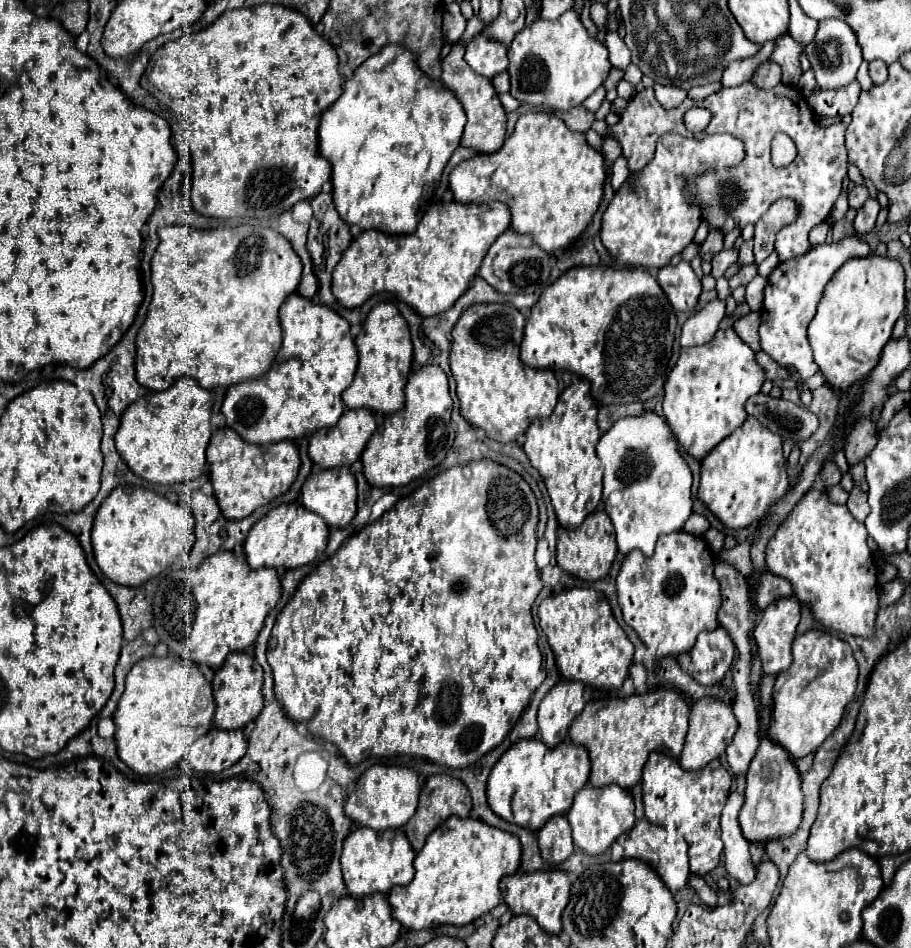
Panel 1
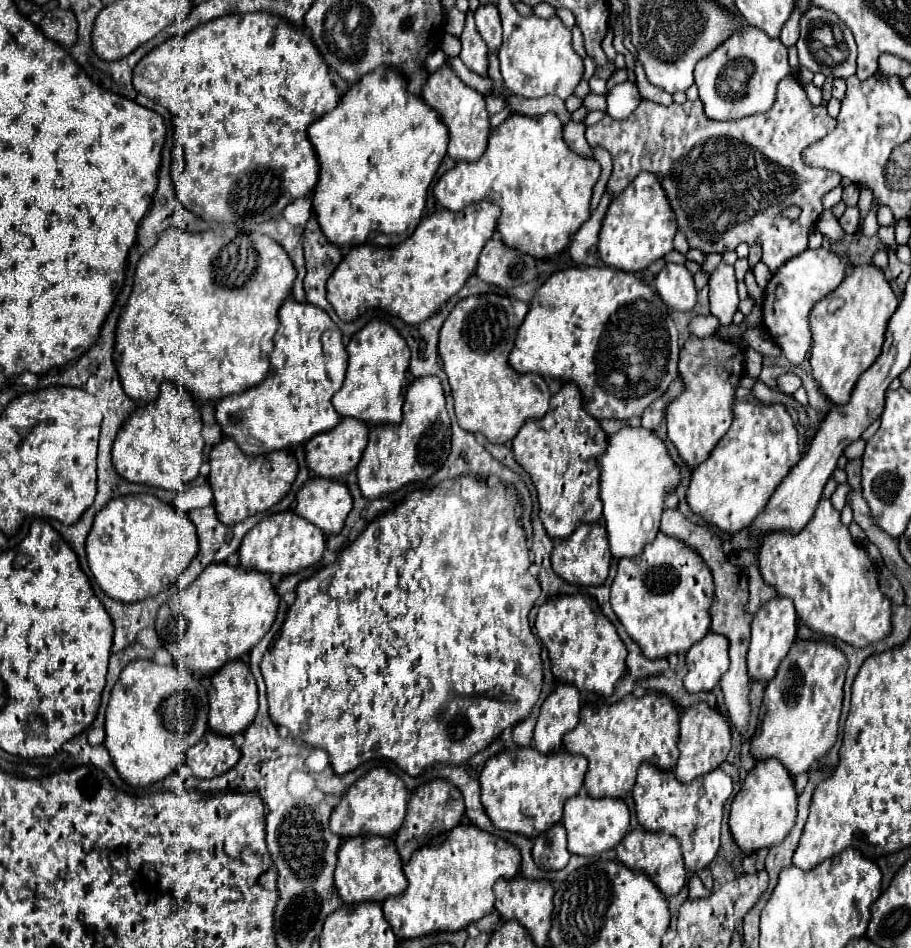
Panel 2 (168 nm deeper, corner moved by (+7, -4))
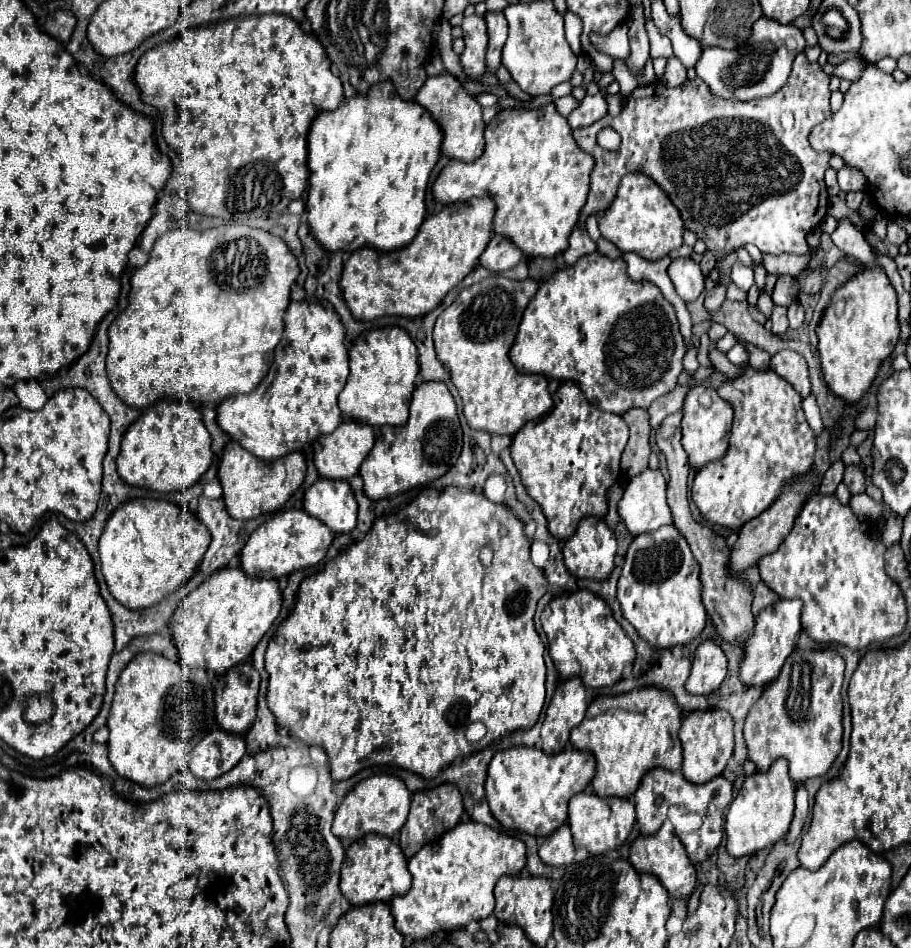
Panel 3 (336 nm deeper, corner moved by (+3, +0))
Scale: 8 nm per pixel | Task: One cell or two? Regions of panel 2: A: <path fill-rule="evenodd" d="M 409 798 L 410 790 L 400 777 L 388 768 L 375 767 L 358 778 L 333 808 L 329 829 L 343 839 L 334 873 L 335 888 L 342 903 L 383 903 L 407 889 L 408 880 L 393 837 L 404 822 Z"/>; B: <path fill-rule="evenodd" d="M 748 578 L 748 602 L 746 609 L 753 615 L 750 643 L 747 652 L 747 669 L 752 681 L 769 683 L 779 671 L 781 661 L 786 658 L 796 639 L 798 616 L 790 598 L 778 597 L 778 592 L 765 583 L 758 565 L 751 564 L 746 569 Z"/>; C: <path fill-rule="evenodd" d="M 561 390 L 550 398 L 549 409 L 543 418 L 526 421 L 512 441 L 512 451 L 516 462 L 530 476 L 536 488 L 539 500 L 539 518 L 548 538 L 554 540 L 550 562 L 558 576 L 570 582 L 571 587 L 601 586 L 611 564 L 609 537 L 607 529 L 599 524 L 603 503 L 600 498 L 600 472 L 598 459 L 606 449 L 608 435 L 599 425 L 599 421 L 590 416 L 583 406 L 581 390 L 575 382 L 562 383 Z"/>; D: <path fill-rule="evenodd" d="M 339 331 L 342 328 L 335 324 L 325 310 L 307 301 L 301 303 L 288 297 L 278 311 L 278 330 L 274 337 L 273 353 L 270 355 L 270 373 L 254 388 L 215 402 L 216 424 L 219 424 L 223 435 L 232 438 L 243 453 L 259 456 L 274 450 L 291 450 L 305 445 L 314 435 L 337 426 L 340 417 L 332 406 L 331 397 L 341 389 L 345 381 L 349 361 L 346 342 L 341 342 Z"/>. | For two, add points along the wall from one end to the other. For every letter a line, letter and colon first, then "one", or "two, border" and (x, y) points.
A: two, border (392, 839), (388, 836), (351, 836), (343, 840)
B: two, border (777, 597), (768, 600), (753, 615)
C: two, border (596, 522), (581, 521), (568, 536), (554, 540)
D: one

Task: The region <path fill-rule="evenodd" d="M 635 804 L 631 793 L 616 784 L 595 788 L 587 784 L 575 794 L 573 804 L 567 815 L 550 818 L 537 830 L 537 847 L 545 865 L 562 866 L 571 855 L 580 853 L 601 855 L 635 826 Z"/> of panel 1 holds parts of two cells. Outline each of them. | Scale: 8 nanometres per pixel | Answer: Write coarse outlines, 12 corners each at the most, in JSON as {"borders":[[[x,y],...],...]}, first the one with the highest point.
{"borders":[[[587,784],[567,813],[576,850],[601,855],[635,826],[631,793]],[[567,815],[537,830],[545,865],[562,866],[577,850]]]}

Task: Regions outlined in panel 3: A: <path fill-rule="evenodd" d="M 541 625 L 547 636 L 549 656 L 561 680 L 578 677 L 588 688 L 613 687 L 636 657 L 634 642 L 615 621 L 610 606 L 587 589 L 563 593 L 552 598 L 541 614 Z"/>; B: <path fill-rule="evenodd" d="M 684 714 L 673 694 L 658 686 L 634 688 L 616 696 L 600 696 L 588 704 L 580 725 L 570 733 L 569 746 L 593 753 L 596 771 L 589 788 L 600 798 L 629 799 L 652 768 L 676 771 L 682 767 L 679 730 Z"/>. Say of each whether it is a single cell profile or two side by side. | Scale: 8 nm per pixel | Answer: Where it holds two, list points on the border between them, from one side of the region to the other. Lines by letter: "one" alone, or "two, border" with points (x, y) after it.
A: one
B: one

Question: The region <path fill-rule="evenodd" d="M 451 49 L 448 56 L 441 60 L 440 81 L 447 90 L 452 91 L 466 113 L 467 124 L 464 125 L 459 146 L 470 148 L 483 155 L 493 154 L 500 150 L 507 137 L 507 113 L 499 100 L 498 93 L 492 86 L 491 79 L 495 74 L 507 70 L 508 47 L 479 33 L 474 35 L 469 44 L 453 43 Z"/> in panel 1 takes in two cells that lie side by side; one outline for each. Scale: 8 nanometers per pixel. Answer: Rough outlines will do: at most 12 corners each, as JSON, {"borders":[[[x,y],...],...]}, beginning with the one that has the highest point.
{"borders":[[[474,35],[464,60],[493,78],[509,66],[508,47]],[[453,43],[440,81],[466,113],[459,146],[500,150],[507,113],[491,78]]]}

